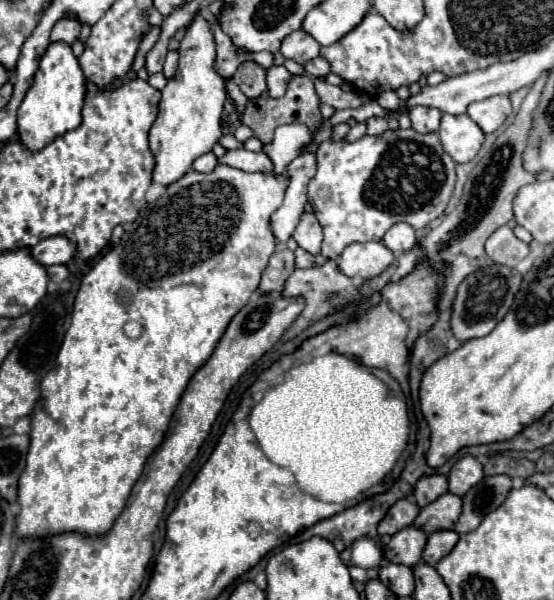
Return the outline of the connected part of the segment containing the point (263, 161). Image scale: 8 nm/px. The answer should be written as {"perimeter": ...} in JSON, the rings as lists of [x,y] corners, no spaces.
{"perimeter":[[[229,149],[229,151],[225,151],[223,157],[219,157],[219,161],[223,165],[237,167],[243,171],[263,171],[263,173],[273,171],[273,163],[265,153],[253,153],[247,149],[235,149],[235,151]]]}

